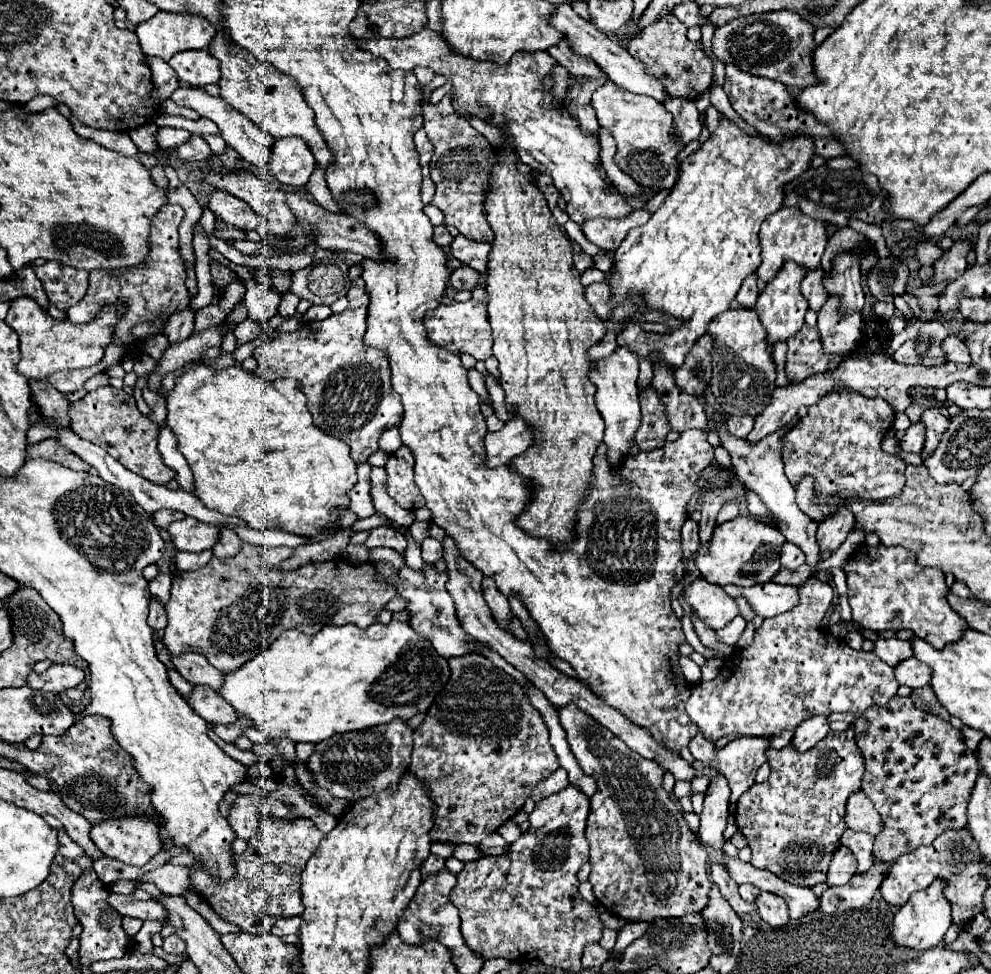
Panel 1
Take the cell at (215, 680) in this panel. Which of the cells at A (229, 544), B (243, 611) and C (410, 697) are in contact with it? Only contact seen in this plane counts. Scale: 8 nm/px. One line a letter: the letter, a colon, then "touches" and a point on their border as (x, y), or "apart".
A: apart
B: touches (203, 656)
C: touches (222, 682)

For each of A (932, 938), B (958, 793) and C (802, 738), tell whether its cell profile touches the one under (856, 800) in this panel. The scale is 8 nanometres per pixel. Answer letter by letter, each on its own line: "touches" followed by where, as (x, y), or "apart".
A: apart
B: touches (876, 809)
C: apart

